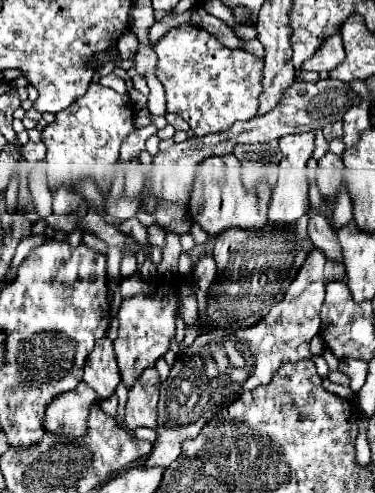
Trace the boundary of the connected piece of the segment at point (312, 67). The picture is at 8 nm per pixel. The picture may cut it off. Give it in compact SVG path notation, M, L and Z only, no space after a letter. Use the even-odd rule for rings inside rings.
M338 31L332 37L328 37L328 41L324 41L324 45L320 45L320 49L314 53L314 57L304 61L302 69L320 73L320 71L332 71L336 65L340 65L346 57L340 39L342 37Z

